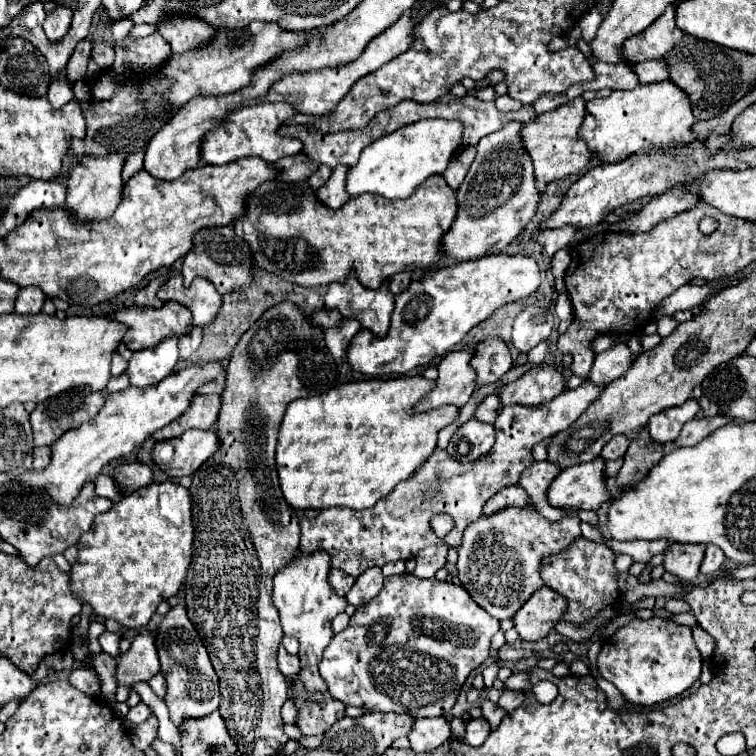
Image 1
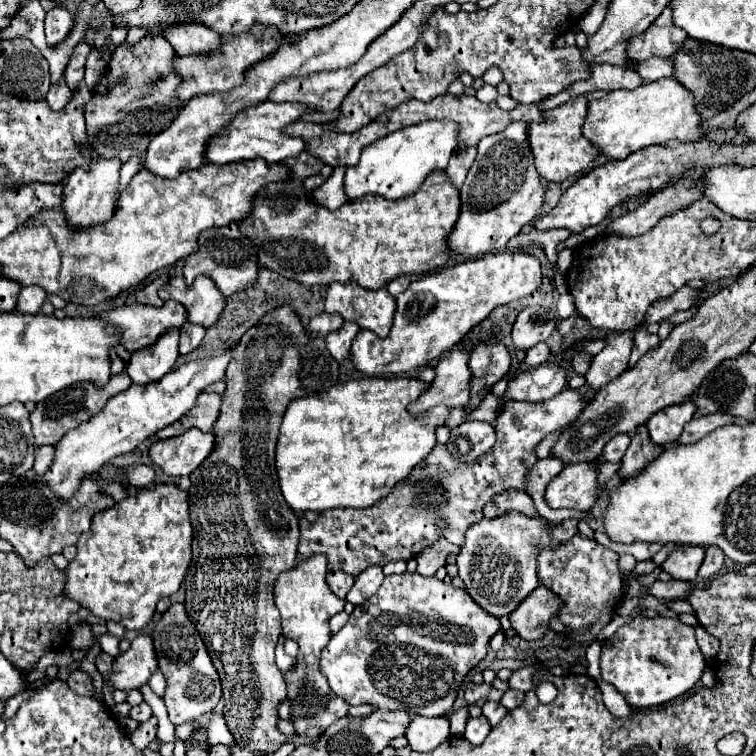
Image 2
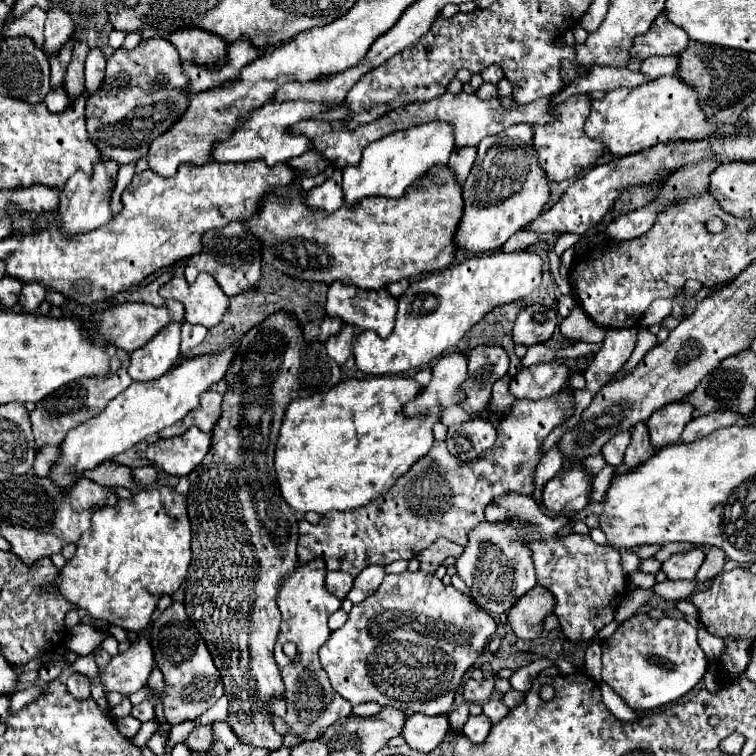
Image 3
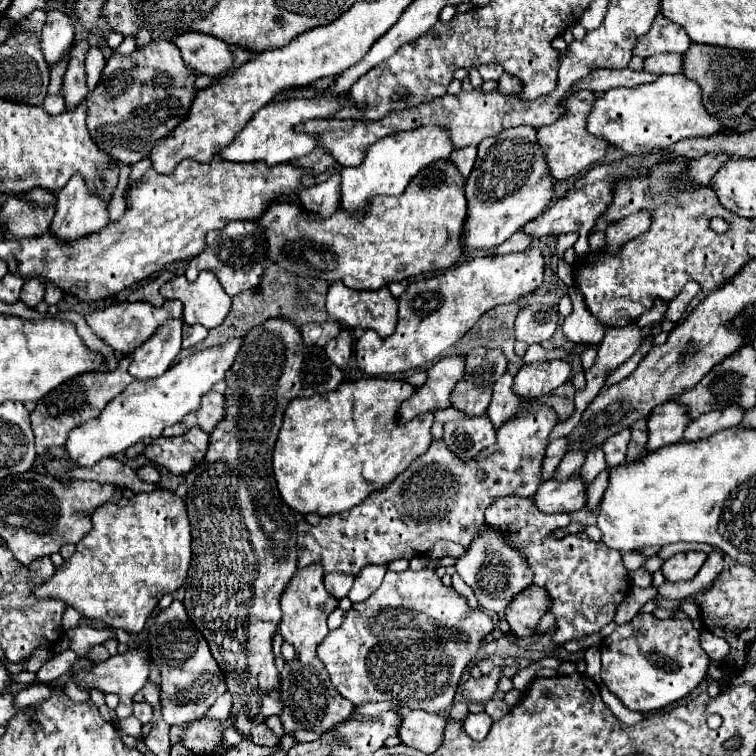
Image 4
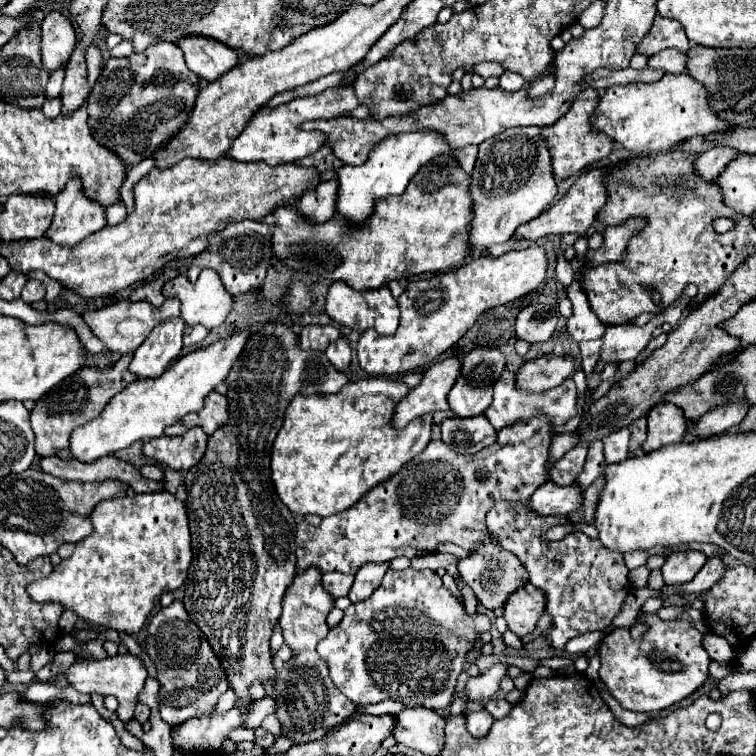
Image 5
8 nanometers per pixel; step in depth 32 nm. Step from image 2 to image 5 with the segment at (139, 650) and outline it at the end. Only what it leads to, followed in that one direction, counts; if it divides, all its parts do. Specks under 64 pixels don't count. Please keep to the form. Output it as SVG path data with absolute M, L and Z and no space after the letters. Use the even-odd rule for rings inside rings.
M124 654L124 656L114 656L114 658L106 658L106 660L88 660L88 658L76 658L76 662L64 672L68 684L72 684L76 690L84 692L84 694L92 694L92 692L98 692L102 696L116 696L118 698L118 718L122 722L130 720L134 716L134 706L136 706L136 696L138 692L142 690L146 678L148 678L148 672L146 672L146 666L142 664L142 660L134 654Z

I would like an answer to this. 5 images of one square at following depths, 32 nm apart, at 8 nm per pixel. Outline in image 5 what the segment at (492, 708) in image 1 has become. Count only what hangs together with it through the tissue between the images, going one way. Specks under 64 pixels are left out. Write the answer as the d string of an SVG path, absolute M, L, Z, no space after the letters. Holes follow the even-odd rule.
M492 698L492 700L488 700L486 702L486 706L484 706L490 714L492 714L492 718L494 720L498 720L498 718L504 718L508 712L510 712L510 704L504 700L504 698Z

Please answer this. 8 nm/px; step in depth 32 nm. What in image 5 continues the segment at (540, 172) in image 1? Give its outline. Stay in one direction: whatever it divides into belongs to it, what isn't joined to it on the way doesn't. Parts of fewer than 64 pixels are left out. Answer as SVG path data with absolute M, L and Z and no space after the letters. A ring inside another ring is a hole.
M584 88L580 90L580 94L572 100L570 110L552 126L544 126L542 128L542 138L550 150L550 158L552 158L552 172L556 180L564 180L568 176L578 174L580 170L584 170L586 166L606 158L610 154L610 150L614 148L612 140L608 140L608 136L600 136L600 132L592 132L588 128L590 124L590 116L596 108L596 100L598 100L598 92L592 88Z

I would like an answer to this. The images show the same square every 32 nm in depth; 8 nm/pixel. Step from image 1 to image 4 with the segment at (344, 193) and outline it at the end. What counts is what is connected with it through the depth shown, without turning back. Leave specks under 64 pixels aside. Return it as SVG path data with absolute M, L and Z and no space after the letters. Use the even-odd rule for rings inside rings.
M334 172L326 182L300 190L300 202L308 212L332 216L340 208L340 174Z

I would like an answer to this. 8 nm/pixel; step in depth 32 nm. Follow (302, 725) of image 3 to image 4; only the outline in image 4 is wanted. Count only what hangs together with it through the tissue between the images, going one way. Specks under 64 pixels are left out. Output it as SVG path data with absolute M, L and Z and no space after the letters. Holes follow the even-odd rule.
M320 564L298 568L298 572L292 576L292 580L286 584L280 596L280 608L282 608L280 634L286 642L290 642L296 648L296 658L290 660L280 670L282 678L280 700L284 702L284 712L280 714L280 720L286 728L286 734L296 734L302 730L322 734L334 724L348 720L348 716L352 716L354 712L354 706L348 704L348 700L344 700L336 692L336 688L332 688L328 672L324 664L320 664L320 658L316 656L318 644L328 636L326 618L330 612L338 608L338 600L324 588L324 570Z

